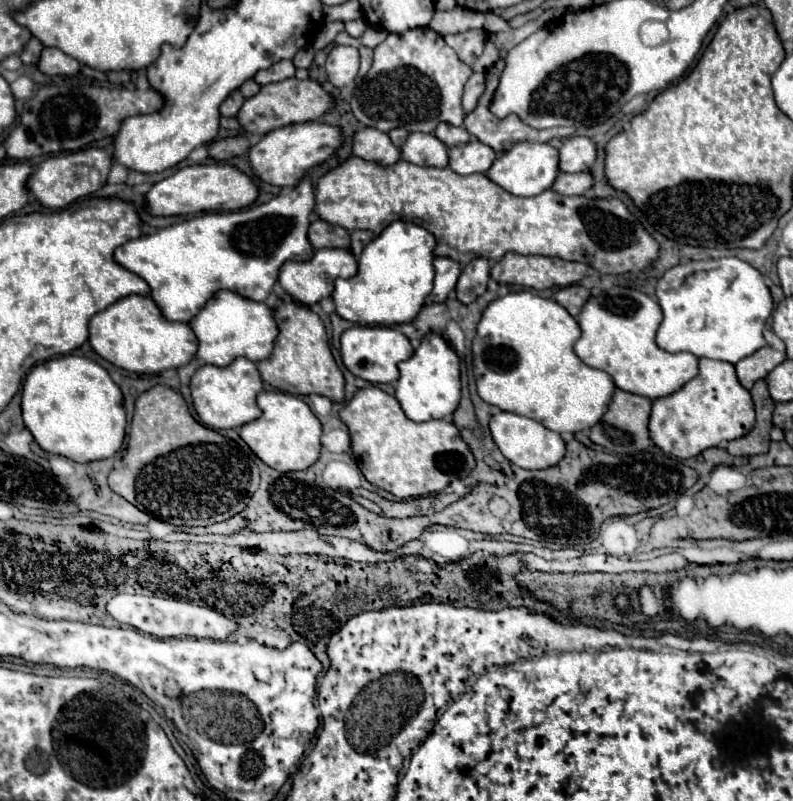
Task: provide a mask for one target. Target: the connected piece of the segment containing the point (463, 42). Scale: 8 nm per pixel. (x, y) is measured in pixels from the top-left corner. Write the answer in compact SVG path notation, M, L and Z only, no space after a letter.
M483 28L467 30L467 32L457 32L457 34L447 34L445 42L455 50L461 62L467 66L473 66L473 62L481 56L485 42L487 42L487 32Z

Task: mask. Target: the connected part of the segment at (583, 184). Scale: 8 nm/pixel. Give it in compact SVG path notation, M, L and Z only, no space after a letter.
M559 172L551 190L565 196L579 196L579 194L585 194L591 188L591 184L593 184L593 178L589 172L579 172L579 174Z

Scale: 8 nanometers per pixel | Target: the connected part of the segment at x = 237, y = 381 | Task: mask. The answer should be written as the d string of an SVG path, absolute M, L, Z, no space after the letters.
M235 358L229 366L217 368L217 366L201 366L193 378L191 378L191 398L193 408L199 416L199 420L213 428L213 430L227 430L227 428L241 428L243 424L255 420L261 416L259 406L255 404L255 396L263 388L263 380L257 372L255 362L247 358Z

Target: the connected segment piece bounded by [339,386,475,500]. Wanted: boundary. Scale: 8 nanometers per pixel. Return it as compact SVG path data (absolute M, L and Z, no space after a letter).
M367 386L341 408L341 422L349 428L353 458L363 476L399 500L419 498L441 492L453 476L463 472L463 478L475 466L473 454L461 440L455 424L445 420L411 422L399 402L377 386Z

